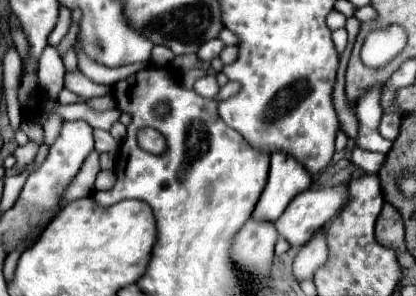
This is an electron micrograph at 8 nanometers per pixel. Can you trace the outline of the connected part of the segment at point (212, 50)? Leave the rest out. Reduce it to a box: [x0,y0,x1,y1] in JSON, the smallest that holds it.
[198,39,226,63]

